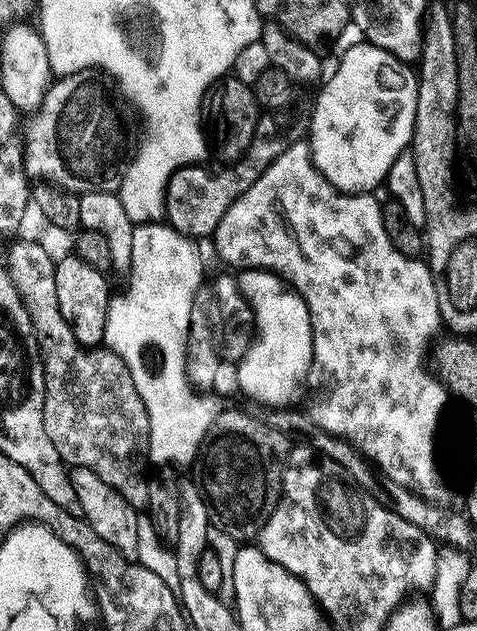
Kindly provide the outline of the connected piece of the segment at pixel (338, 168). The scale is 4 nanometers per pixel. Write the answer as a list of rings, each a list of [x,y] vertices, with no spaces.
[[[360,42],[361,44],[353,44],[341,56],[341,61],[337,64],[337,69],[328,76],[320,85],[321,93],[317,96],[317,101],[313,104],[313,117],[307,120],[307,143],[315,166],[320,170],[327,182],[334,184],[341,192],[350,194],[369,194],[386,183],[389,179],[389,171],[391,166],[395,166],[395,158],[399,158],[399,154],[403,154],[413,143],[413,131],[415,130],[415,102],[417,101],[417,74],[416,71],[406,61],[395,58],[387,50],[383,50],[379,46],[368,42]]]

